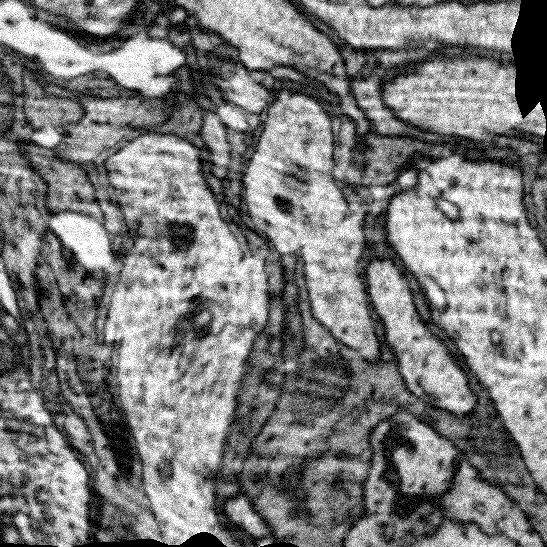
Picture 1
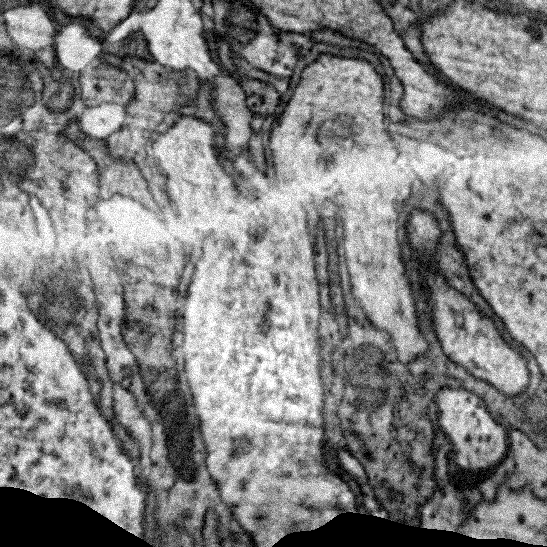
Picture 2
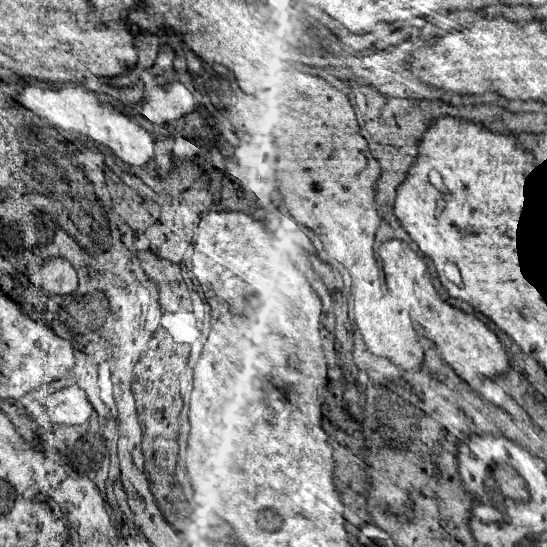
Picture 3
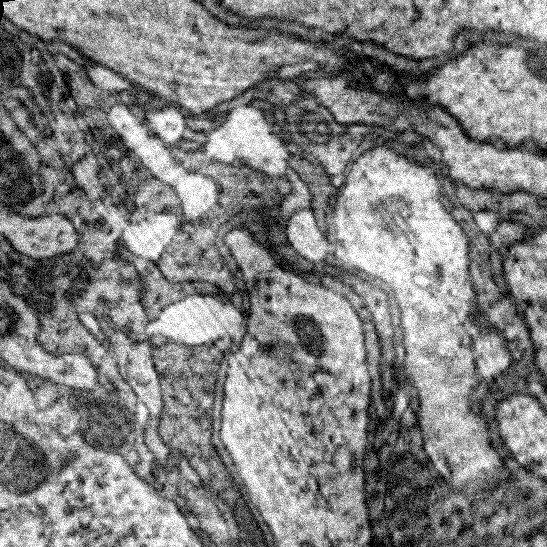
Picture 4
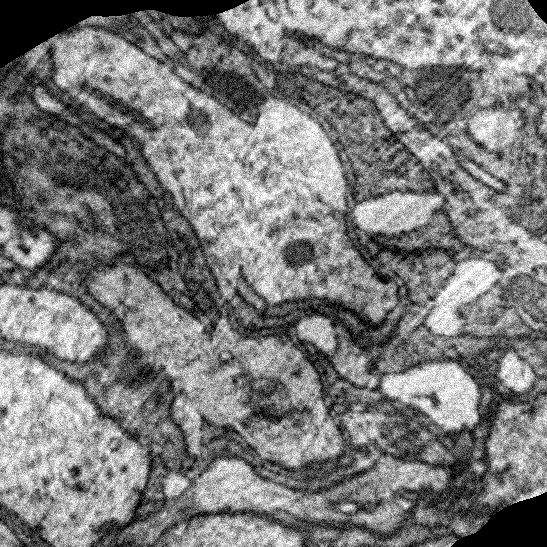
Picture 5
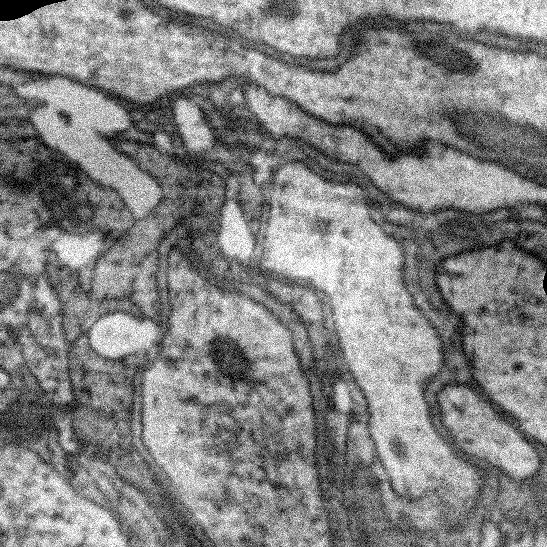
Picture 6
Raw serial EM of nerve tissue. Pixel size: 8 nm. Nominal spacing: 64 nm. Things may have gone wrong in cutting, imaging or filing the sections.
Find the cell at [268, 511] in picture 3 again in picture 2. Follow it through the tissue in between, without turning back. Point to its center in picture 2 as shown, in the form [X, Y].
[254, 326]

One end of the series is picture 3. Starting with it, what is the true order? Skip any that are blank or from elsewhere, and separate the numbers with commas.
3, 1, 2, 5, 4, 6

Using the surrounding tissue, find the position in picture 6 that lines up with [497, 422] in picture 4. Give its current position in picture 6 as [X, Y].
[430, 410]

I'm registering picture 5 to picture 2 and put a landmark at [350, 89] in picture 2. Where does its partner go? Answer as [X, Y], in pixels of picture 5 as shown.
[297, 444]

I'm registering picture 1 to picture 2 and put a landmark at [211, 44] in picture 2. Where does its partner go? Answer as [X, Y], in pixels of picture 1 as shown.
[194, 81]

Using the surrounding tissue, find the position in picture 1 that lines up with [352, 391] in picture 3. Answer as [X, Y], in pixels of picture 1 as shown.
[286, 340]

